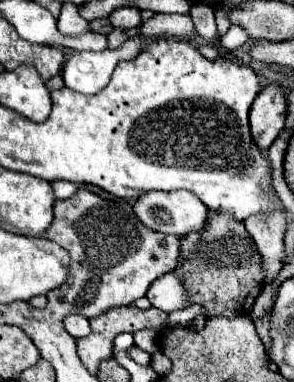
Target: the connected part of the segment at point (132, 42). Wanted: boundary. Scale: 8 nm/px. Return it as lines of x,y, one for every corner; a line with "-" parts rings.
131,36
117,50
75,52
61,72
65,86
81,94
97,94
105,84
109,84
117,62
133,60
141,48
139,36

